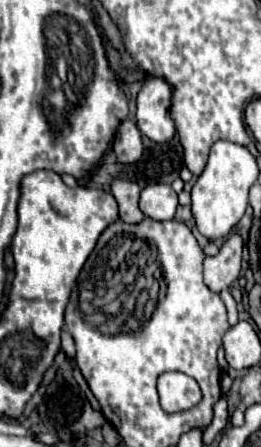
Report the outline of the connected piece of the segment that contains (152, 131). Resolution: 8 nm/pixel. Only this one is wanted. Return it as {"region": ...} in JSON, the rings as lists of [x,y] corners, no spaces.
{"region":[[[149,75],[137,95],[137,127],[155,143],[169,141],[175,135],[171,99],[173,87],[157,75]]]}

